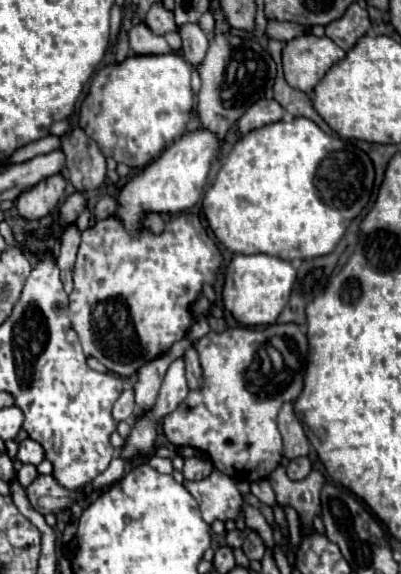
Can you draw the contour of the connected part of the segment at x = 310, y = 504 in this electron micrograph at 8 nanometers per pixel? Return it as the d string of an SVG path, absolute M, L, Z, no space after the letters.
M282 465L270 475L270 485L276 493L276 499L282 505L290 505L300 511L304 533L312 531L312 517L320 511L320 489L324 481L324 475L318 471L312 471L308 479L292 481L288 479L286 469Z

